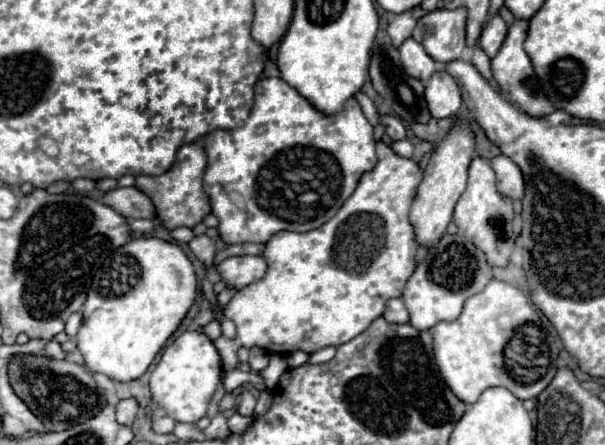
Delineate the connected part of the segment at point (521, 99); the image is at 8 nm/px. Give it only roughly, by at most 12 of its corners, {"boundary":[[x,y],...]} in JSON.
{"boundary":[[529,21],[509,27],[491,59],[493,79],[511,105],[539,119],[555,111],[535,95],[531,59],[523,49]]}

